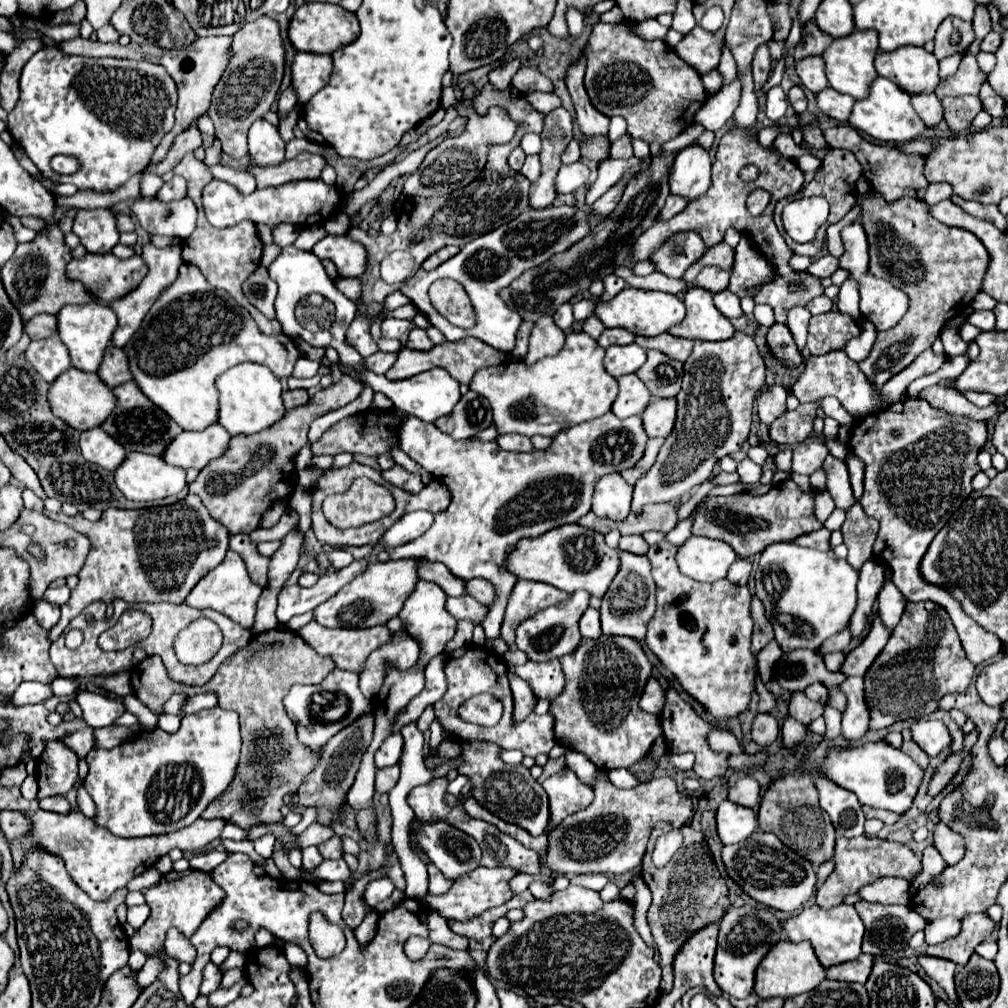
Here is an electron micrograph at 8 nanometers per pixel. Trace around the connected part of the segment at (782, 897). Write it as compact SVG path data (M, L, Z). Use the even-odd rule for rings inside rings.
M753 832L747 840L733 846L725 846L721 858L727 866L729 876L751 898L787 914L801 910L807 904L807 900L813 896L813 890L817 886L817 874L813 864L803 856L799 856L797 852L793 852L791 848L787 848L783 842L775 838L775 834L769 832Z

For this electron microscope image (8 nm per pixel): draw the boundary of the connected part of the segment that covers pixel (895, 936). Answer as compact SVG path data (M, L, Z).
M861 900L855 908L865 924L863 952L875 958L889 958L927 924L909 906L883 906Z

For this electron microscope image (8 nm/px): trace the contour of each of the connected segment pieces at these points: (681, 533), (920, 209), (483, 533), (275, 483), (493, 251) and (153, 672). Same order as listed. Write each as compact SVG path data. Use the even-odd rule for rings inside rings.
M698 507L688 518L680 522L667 534L670 542L676 544L677 546L681 546L692 536L691 527L693 524L693 517L697 511Z
M869 192L857 196L857 202L863 206L861 224L869 238L869 272L883 272L883 278L901 288L911 300L909 312L901 322L895 328L877 332L871 354L859 362L867 380L881 390L895 372L907 368L915 356L933 346L951 316L957 316L971 304L971 300L981 292L983 276L991 258L975 234L963 228L945 226L931 218L923 200L903 196L887 204L879 194Z
M607 412L595 420L563 428L553 436L547 450L523 454L505 452L497 442L481 442L477 438L453 440L437 426L407 416L403 428L399 428L401 450L431 472L433 478L447 484L453 500L447 510L435 514L435 522L423 536L399 548L391 548L389 556L393 560L425 558L443 562L463 580L491 580L495 588L499 588L499 600L489 606L491 612L481 626L489 640L497 640L507 600L517 582L503 568L507 552L511 552L521 538L541 536L541 532L577 522L585 516L591 510L597 480L605 474L633 468L643 458L647 440L649 436L641 416L619 420L613 412Z
M343 376L339 382L327 388L321 388L309 400L309 404L287 410L283 420L279 420L279 424L273 424L271 428L257 432L255 436L235 436L231 440L231 448L227 450L227 456L221 456L219 460L213 460L213 464L207 464L207 468L201 470L199 478L193 484L189 484L189 492L201 498L205 508L211 512L211 518L221 522L229 530L229 534L253 532L259 526L261 516L275 502L291 498L297 486L295 456L303 446L307 446L309 424L315 418L327 414L329 410L347 406L359 396L361 390L363 390L363 384L359 384L351 376ZM283 462L285 462L285 488L281 482Z
M563 204L563 206L549 206L549 208L541 208L541 210L527 210L519 218L511 220L509 224L503 224L503 226L499 226L499 228L495 228L495 230L491 230L491 232L475 238L475 240L471 240L469 244L465 244L459 250L457 256L449 258L439 268L435 268L431 272L419 270L413 278L409 278L403 284L401 292L405 296L409 296L411 302L421 312L427 314L427 318L431 320L431 324L437 326L445 334L447 340L455 342L455 340L473 336L473 338L479 338L481 342L497 348L499 352L509 354L515 348L515 338L517 338L517 330L521 326L521 316L519 316L517 310L511 310L499 298L499 292L503 288L507 288L515 278L519 278L525 270L543 264L553 254L565 252L575 242L579 242L581 238L585 238L591 232L589 218L593 214L595 212L589 206L579 208L579 206L567 206L567 204ZM439 278L453 278L453 280L461 282L467 288L467 292L471 296L471 302L473 302L473 308L477 312L477 324L475 324L475 328L469 328L469 330L455 328L451 322L447 322L433 308L427 290Z
M271 630L253 636L247 648L229 656L215 672L215 676L203 686L185 686L169 678L167 668L159 656L147 656L131 672L131 684L135 696L155 714L161 712L163 704L173 692L185 692L189 696L199 692L217 692L219 706L239 714L241 722L241 762L235 780L227 786L227 792L219 800L211 802L211 808L203 812L203 818L233 820L241 828L251 828L261 822L279 822L283 796L297 792L303 776L311 772L315 756L319 752L307 752L299 748L295 740L295 724L283 712L283 696L287 696L293 684L315 684L321 682L335 664L323 656L315 656L315 650L303 642L303 638L291 630Z

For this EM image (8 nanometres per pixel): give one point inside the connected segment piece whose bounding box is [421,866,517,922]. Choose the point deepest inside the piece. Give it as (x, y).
(486, 888)

